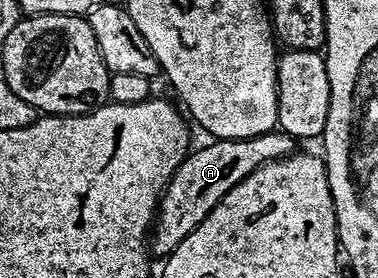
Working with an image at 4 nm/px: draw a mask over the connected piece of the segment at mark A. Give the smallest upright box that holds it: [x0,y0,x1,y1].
[151,131,295,254]

